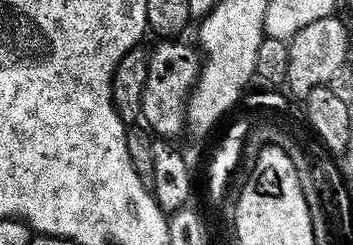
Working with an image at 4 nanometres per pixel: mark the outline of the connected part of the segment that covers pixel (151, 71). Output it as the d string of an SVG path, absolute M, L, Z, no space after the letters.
M162 38L157 41L158 45L154 49L151 47L148 52L148 78L144 82L141 123L158 138L175 138L174 136L183 135L186 126L186 102L198 80L200 52L193 43L185 44L184 41L182 38Z

